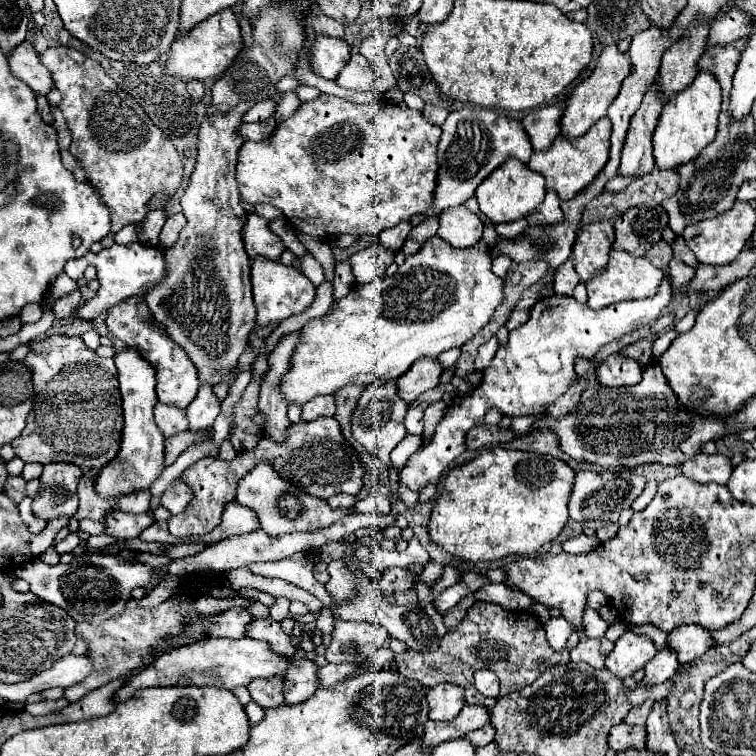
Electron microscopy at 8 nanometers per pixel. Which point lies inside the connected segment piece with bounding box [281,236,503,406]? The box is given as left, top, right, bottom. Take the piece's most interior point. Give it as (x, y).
(441, 297)

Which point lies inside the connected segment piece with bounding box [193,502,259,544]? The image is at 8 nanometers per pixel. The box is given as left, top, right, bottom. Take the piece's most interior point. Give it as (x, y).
(237, 519)

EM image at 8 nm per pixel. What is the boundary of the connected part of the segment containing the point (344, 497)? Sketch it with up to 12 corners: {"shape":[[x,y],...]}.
{"shape":[[349,494],[329,498],[333,508],[351,508],[357,498]]}

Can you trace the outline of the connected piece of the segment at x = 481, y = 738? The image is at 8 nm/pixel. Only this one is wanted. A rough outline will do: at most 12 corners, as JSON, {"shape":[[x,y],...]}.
{"shape":[[491,724],[465,734],[477,748],[493,742],[495,730]]}

